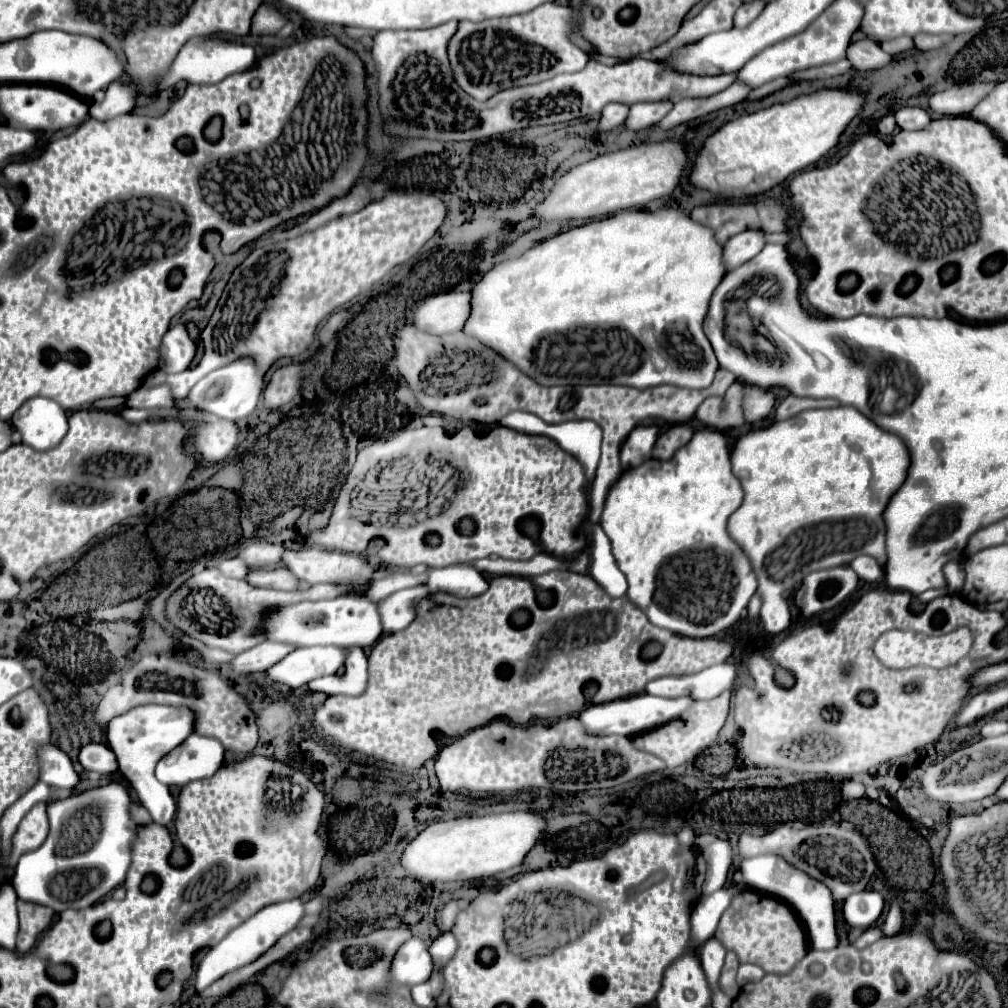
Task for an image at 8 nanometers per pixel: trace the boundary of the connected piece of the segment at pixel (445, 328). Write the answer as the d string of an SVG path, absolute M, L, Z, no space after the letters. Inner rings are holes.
M469 292L435 294L419 304L413 324L427 334L449 334L463 328L469 314Z

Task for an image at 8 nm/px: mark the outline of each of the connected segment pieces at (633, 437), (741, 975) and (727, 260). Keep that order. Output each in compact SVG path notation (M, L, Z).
M655 424L637 426L629 434L629 438L627 438L627 442L623 444L623 450L621 450L623 470L627 470L631 466L639 466L647 458L651 458L651 450L653 450L657 436L659 436L659 426L655 426Z
M741 964L739 972L737 972L737 984L745 986L747 982L757 982L763 976L765 976L765 972L759 966L755 966L755 964Z
M745 230L743 234L729 238L727 244L723 246L723 264L725 264L727 272L731 272L731 270L739 268L743 262L751 260L761 250L763 244L765 244L763 232L755 232L755 230Z

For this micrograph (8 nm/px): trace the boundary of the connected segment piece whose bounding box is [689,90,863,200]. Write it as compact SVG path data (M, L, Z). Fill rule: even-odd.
M819 90L727 122L711 134L697 152L689 182L693 188L707 190L725 200L763 194L825 156L837 144L847 124L857 116L861 104L863 98L851 90Z

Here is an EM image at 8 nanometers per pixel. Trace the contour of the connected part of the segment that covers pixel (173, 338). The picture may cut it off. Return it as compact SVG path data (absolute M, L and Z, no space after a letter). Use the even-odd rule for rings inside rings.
M183 324L171 326L159 348L159 368L167 374L183 372L195 356L195 342L189 338Z

